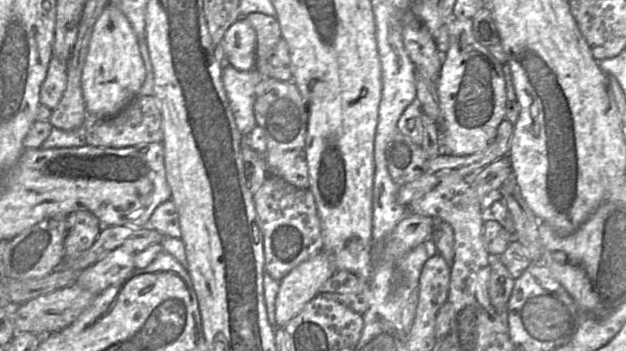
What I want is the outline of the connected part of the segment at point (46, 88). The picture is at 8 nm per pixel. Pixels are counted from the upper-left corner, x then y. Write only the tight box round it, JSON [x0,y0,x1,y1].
[40,56,67,110]

